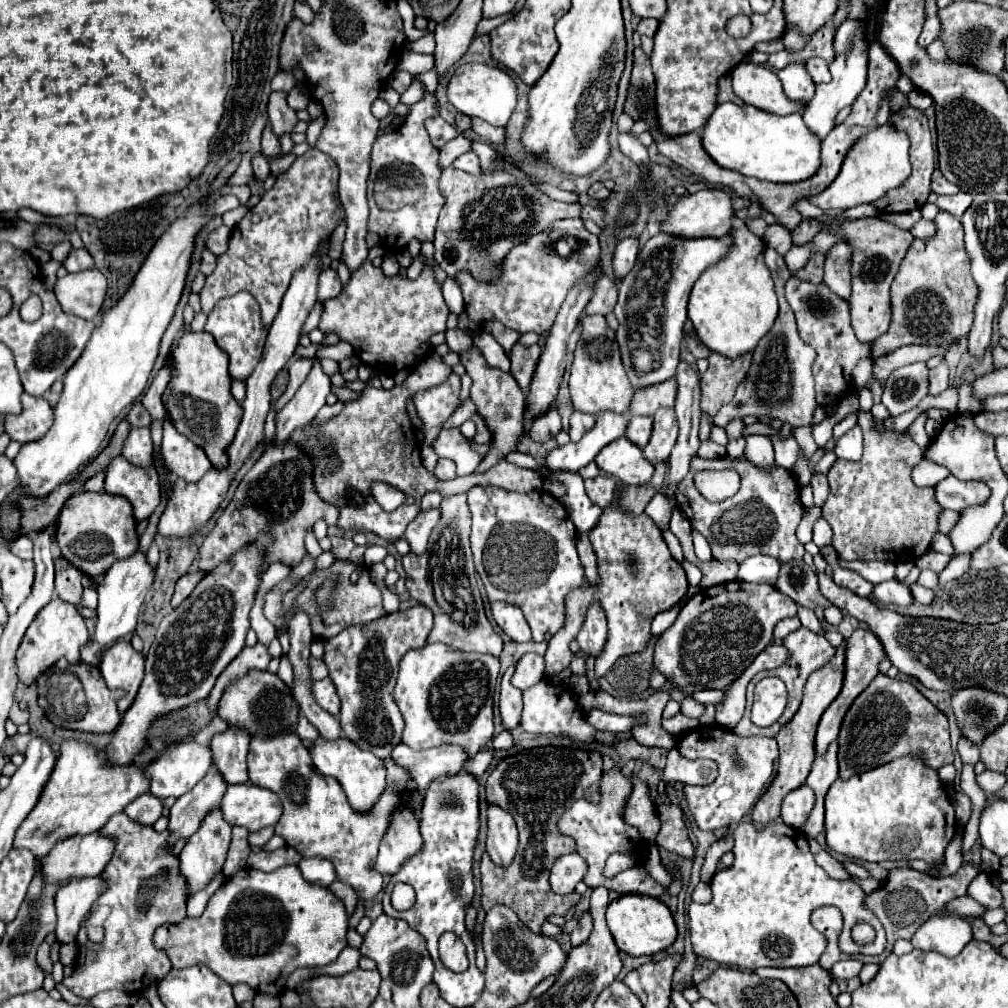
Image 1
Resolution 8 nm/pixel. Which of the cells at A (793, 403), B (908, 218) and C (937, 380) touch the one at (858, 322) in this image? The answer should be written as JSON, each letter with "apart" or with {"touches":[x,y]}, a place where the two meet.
{"A":"apart","B":{"touches":[892,224]},"C":"apart"}

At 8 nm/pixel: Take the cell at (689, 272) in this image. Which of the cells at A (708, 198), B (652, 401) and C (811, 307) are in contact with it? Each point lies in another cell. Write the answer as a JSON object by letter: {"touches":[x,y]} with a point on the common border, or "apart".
{"A":{"touches":[693,237]},"B":{"touches":[654,383]},"C":"apart"}

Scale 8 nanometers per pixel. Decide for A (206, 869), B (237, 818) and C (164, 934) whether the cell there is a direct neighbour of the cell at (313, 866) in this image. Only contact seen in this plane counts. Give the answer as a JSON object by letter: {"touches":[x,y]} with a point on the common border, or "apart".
{"A":"apart","B":"apart","C":{"touches":[309,881]}}

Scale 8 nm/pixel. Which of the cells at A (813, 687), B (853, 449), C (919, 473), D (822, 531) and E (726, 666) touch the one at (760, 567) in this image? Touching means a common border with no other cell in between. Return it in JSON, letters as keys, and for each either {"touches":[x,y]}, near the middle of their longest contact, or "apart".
{"A":"apart","B":"apart","C":"apart","D":"apart","E":{"touches":[754,582]}}

